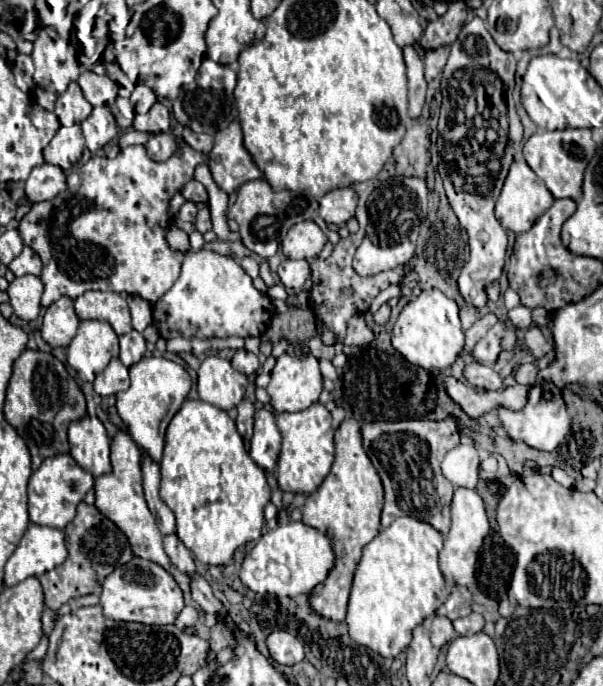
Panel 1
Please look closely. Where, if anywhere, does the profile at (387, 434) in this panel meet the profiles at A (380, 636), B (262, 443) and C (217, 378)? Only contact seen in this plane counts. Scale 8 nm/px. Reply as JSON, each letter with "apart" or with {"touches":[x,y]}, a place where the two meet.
{"A":{"touches":[424,521]},"B":"apart","C":"apart"}

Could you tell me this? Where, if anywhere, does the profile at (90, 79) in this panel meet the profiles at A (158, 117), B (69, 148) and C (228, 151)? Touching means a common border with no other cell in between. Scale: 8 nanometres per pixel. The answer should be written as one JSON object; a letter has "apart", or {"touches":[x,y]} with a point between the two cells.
{"A":"apart","B":"apart","C":"apart"}

